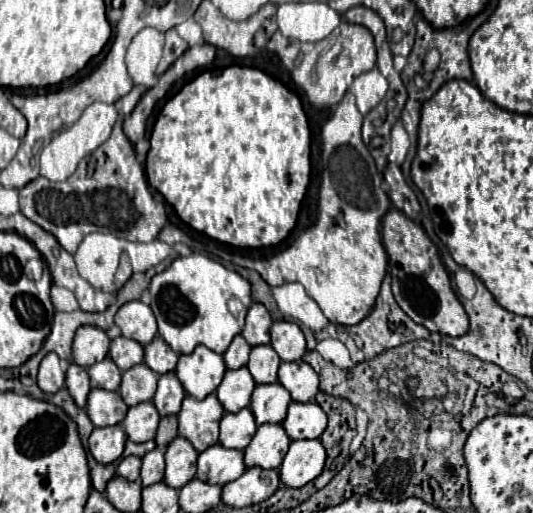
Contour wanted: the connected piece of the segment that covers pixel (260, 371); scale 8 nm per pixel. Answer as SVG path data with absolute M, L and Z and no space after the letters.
M261 344L261 346L251 348L247 368L249 368L251 376L255 378L255 382L259 382L259 384L277 382L279 364L281 364L281 358L277 356L277 352L269 344Z

